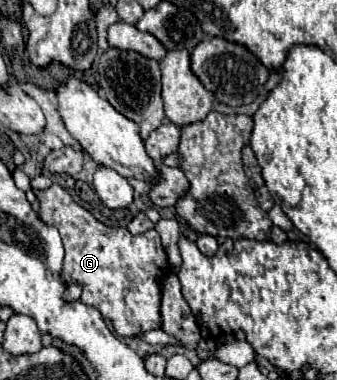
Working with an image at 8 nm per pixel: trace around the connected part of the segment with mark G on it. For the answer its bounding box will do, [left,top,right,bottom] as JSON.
[34,183,172,337]

